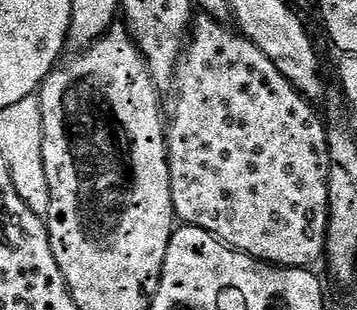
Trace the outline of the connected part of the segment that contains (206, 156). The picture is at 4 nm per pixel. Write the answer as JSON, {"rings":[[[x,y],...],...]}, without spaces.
{"rings":[[[200,16],[200,17],[197,17],[197,18],[196,18],[196,19],[195,19],[195,21],[193,21],[193,23],[192,23],[192,25],[191,25],[191,27],[190,27],[190,41],[189,41],[189,42],[188,42],[188,43],[187,43],[187,46],[186,46],[186,49],[185,49],[185,51],[184,51],[184,57],[183,57],[183,58],[181,58],[181,60],[180,60],[180,64],[179,64],[179,66],[177,66],[177,68],[176,68],[176,80],[175,80],[175,83],[174,83],[174,95],[175,95],[175,94],[176,94],[176,107],[174,107],[174,108],[173,108],[173,110],[172,110],[172,118],[171,118],[171,114],[170,114],[170,121],[169,121],[169,122],[168,122],[168,123],[167,123],[167,126],[166,126],[166,137],[167,137],[167,139],[168,139],[168,167],[169,167],[169,168],[170,168],[170,176],[171,176],[171,177],[172,177],[172,199],[173,199],[173,200],[174,200],[174,212],[175,212],[175,213],[176,213],[176,217],[177,217],[177,219],[179,219],[179,221],[180,221],[180,222],[181,222],[181,223],[183,223],[183,225],[186,225],[186,226],[197,226],[197,227],[198,227],[198,228],[202,228],[202,229],[203,229],[203,230],[205,230],[205,231],[206,231],[206,232],[210,232],[210,233],[211,233],[211,234],[213,234],[213,235],[214,235],[214,237],[216,237],[216,238],[217,238],[217,239],[218,239],[218,240],[219,240],[219,242],[225,242],[225,243],[226,243],[226,244],[227,244],[227,246],[230,246],[230,247],[232,247],[232,249],[233,249],[233,250],[240,250],[240,251],[242,251],[242,252],[243,252],[243,254],[248,254],[248,255],[250,255],[250,256],[251,256],[251,258],[256,258],[256,259],[257,259],[257,260],[258,260],[258,261],[259,261],[259,262],[270,262],[270,263],[272,263],[272,265],[273,265],[273,266],[283,266],[283,267],[285,267],[285,268],[312,268],[312,267],[315,267],[315,265],[314,265],[314,264],[315,264],[315,262],[316,262],[316,261],[318,261],[318,260],[319,260],[319,258],[320,258],[320,261],[321,261],[321,259],[323,259],[323,258],[324,258],[324,257],[325,257],[325,254],[326,254],[326,251],[327,251],[327,249],[328,249],[328,169],[329,169],[329,168],[330,168],[330,156],[329,156],[329,155],[328,155],[328,128],[327,128],[327,125],[326,125],[326,122],[325,122],[325,119],[323,119],[323,120],[322,120],[322,119],[320,119],[320,118],[319,118],[319,116],[318,116],[318,115],[316,115],[316,109],[317,109],[317,107],[316,107],[316,106],[315,106],[315,105],[313,105],[313,103],[311,103],[311,102],[309,102],[309,101],[308,101],[308,99],[307,99],[307,98],[304,98],[304,97],[302,97],[302,95],[300,95],[300,93],[299,93],[299,92],[298,92],[298,91],[296,91],[296,89],[295,89],[295,88],[294,88],[294,84],[290,84],[290,80],[286,80],[286,76],[282,76],[282,72],[278,72],[278,68],[274,68],[274,63],[273,63],[273,62],[272,62],[272,61],[270,61],[270,56],[266,56],[266,52],[262,52],[262,48],[258,48],[258,47],[257,47],[257,46],[255,46],[255,44],[253,44],[253,42],[252,42],[252,41],[251,41],[251,40],[250,40],[250,39],[249,39],[249,38],[245,38],[245,37],[244,37],[244,35],[243,35],[243,34],[241,34],[241,33],[239,33],[239,32],[237,32],[237,31],[236,31],[236,30],[235,30],[235,29],[233,29],[233,27],[232,27],[232,26],[231,26],[231,25],[228,25],[228,24],[225,24],[225,23],[223,23],[223,22],[215,22],[215,21],[214,21],[214,19],[213,19],[213,18],[209,18],[209,17],[207,17],[207,16]]]}

